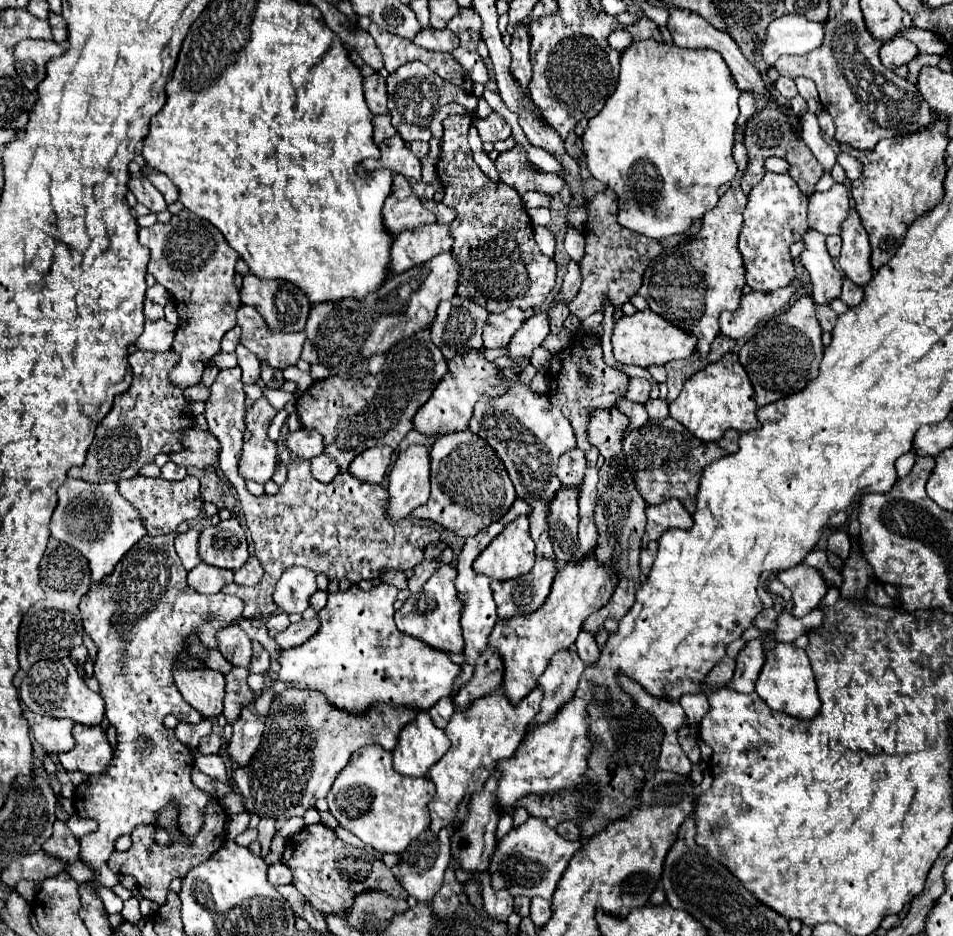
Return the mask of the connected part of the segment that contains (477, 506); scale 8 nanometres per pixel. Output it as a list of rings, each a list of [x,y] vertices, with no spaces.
[[[459,431],[459,433],[451,433],[441,437],[433,447],[431,447],[431,497],[429,501],[415,509],[411,515],[415,519],[427,519],[433,521],[449,531],[453,531],[459,537],[473,537],[477,535],[481,529],[489,527],[493,521],[499,521],[509,507],[515,501],[515,489],[513,483],[503,467],[503,463],[497,459],[495,451],[477,435],[473,435],[471,431]]]

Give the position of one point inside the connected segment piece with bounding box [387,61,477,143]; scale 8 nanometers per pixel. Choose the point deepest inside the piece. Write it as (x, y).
(415, 92)

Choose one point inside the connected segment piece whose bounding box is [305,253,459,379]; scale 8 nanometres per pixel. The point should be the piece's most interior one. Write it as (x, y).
(346, 333)

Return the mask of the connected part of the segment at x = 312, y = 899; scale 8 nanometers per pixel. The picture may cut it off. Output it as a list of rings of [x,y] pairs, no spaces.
[[[323,823],[307,825],[297,835],[293,835],[285,845],[285,853],[281,861],[291,869],[293,885],[299,889],[299,893],[307,895],[309,903],[321,915],[329,915],[329,913],[343,915],[345,909],[351,907],[355,895],[367,889],[381,889],[399,899],[409,897],[383,861],[375,859],[371,853],[365,853],[363,849],[355,849],[343,843],[335,835],[335,831],[325,827]]]

